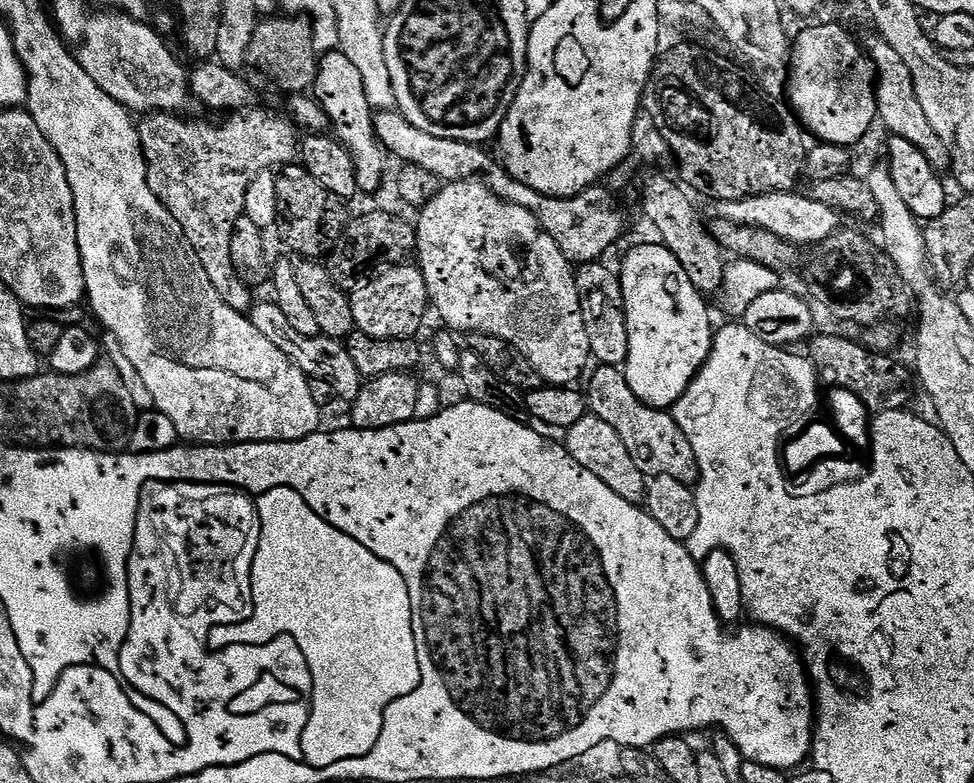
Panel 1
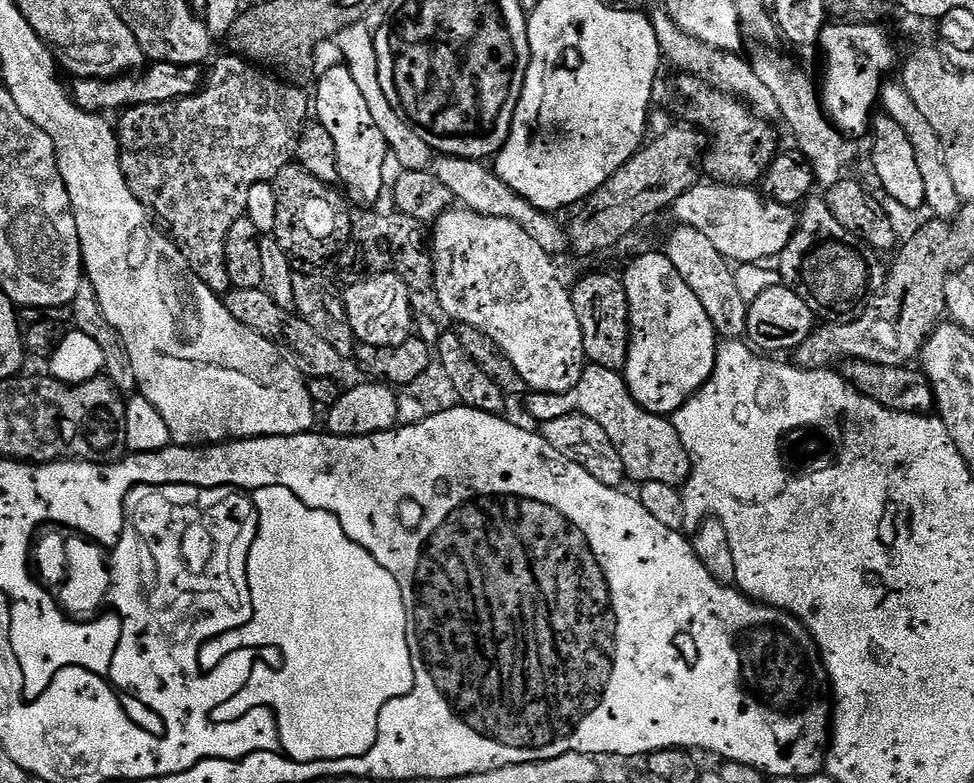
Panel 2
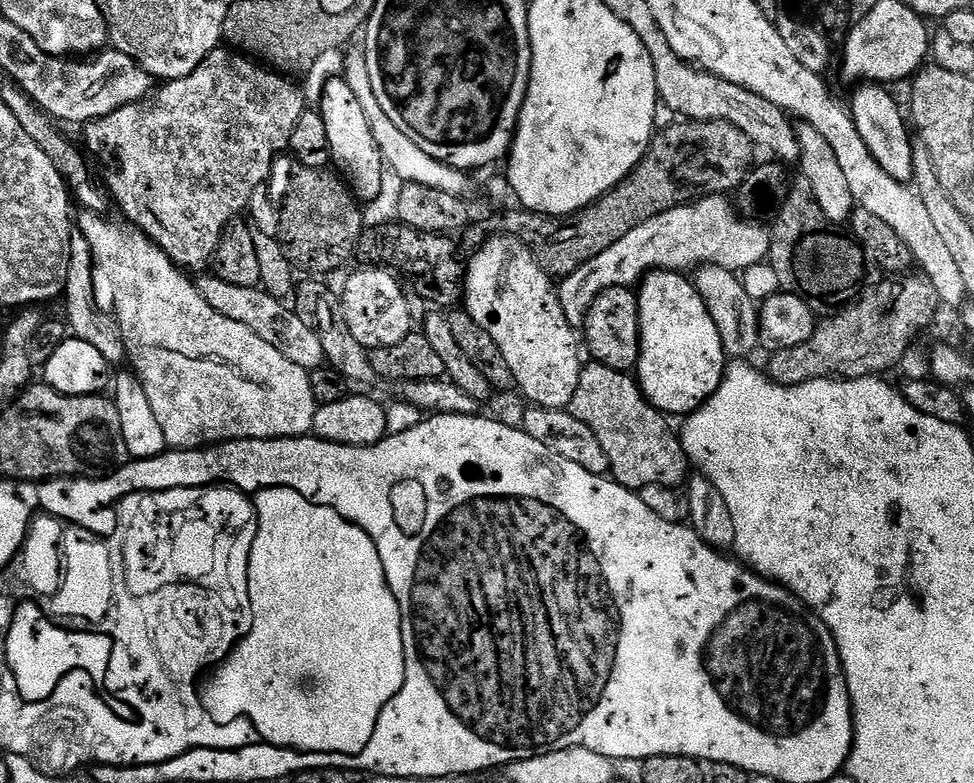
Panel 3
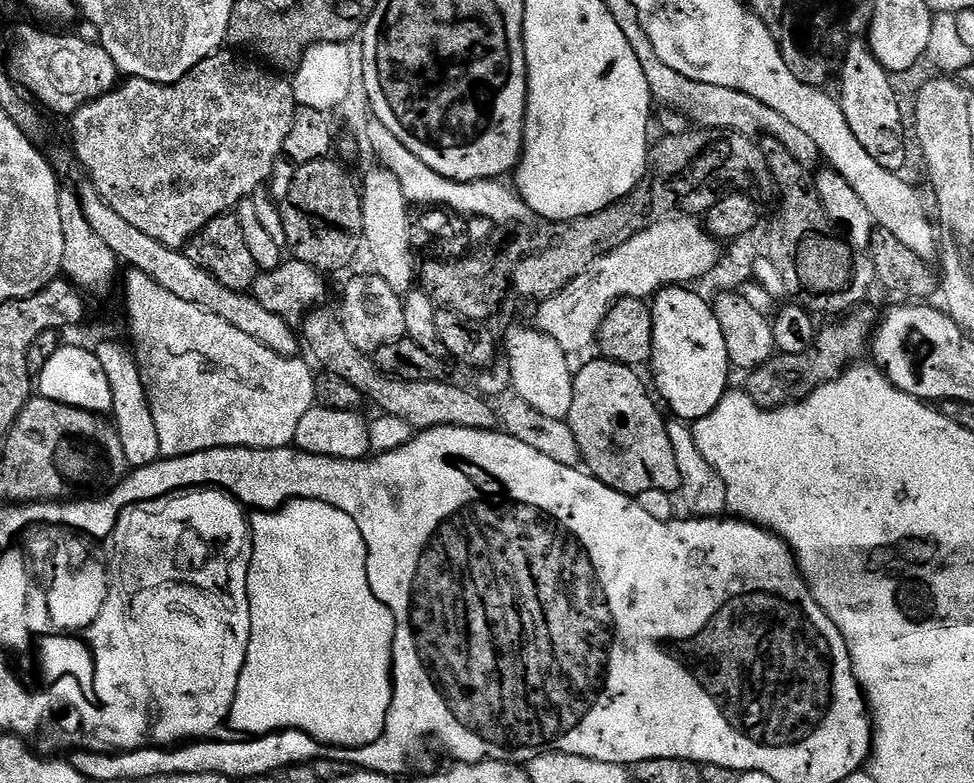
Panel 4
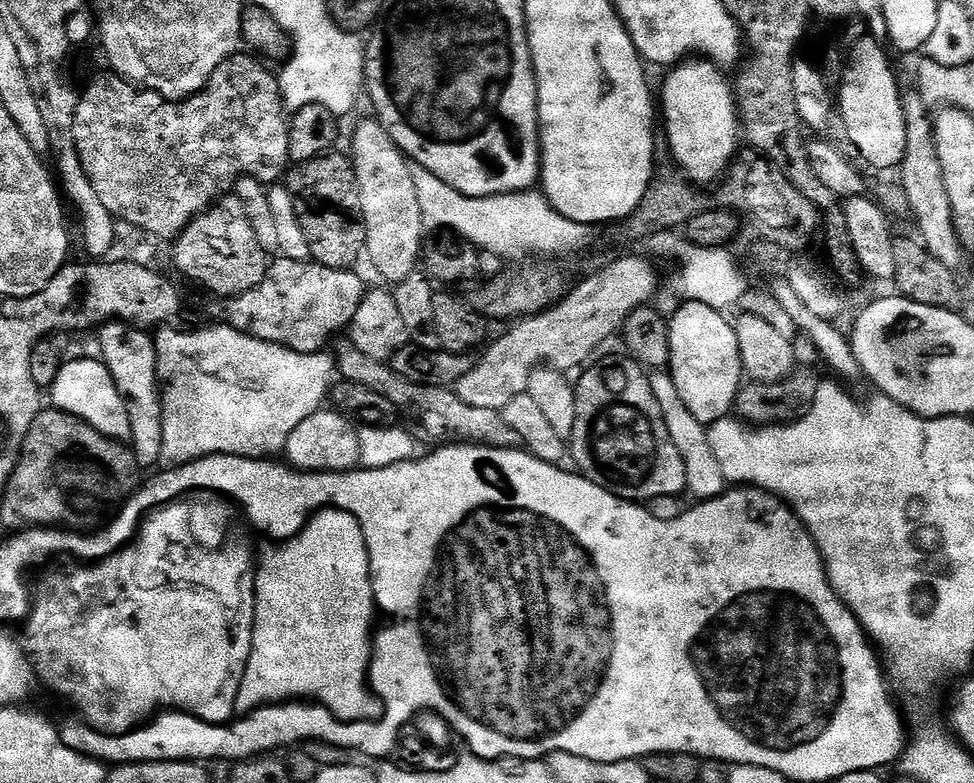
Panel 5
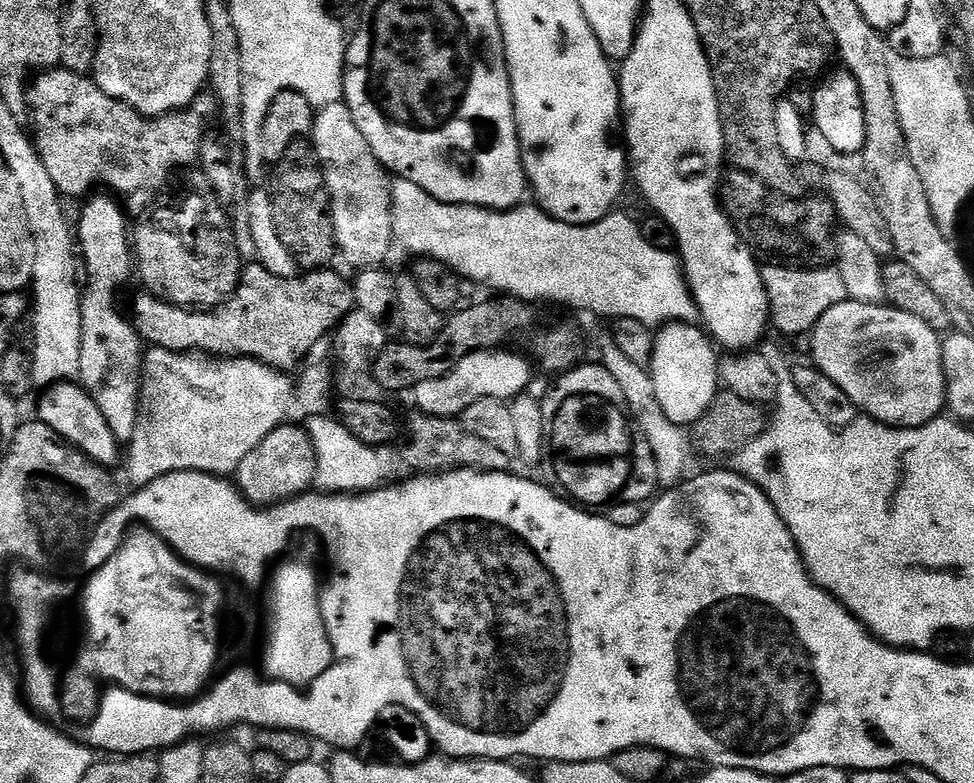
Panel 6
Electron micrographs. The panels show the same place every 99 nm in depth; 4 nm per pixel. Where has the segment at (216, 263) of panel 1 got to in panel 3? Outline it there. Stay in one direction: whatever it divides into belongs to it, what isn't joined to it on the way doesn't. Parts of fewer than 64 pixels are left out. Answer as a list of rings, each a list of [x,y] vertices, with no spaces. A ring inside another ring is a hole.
[[[217,50],[211,52],[200,63],[200,67],[193,70],[186,78],[161,83],[152,95],[147,96],[145,100],[122,106],[122,110],[114,110],[114,114],[106,114],[101,120],[94,120],[87,125],[86,132],[88,132],[89,138],[104,144],[105,150],[116,159],[117,172],[110,173],[108,184],[106,183],[107,191],[114,197],[115,207],[117,204],[124,211],[125,216],[123,217],[127,220],[127,223],[132,224],[135,228],[142,229],[176,263],[177,268],[187,270],[189,273],[203,273],[207,269],[204,267],[207,264],[209,267],[215,261],[218,242],[222,238],[228,223],[237,219],[243,213],[240,212],[243,208],[245,211],[251,205],[254,190],[263,188],[269,183],[267,181],[268,175],[272,172],[272,163],[275,162],[276,155],[279,152],[287,153],[289,151],[294,126],[298,126],[298,118],[302,118],[302,114],[306,111],[303,91],[297,86],[295,88],[292,84],[295,83],[291,79],[285,78],[281,73],[271,71],[235,50]]]

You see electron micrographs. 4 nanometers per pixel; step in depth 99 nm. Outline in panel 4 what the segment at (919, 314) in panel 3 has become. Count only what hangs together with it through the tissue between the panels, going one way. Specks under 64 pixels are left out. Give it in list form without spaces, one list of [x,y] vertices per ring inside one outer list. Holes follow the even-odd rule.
[[[865,307],[861,312],[853,311],[845,315],[841,319],[845,319],[841,324],[832,324],[824,329],[821,327],[815,333],[813,344],[804,353],[774,354],[765,364],[751,369],[747,373],[748,397],[760,408],[784,408],[787,404],[806,399],[815,388],[821,388],[831,380],[838,379],[841,372],[859,361],[856,359],[863,352],[865,355],[869,351],[870,341],[878,324],[878,316],[871,312],[873,311],[871,307]]]

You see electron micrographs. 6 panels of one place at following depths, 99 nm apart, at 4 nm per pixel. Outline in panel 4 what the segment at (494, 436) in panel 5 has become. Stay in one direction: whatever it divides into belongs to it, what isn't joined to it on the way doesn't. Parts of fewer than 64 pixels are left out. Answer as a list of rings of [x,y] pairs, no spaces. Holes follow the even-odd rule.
[[[328,306],[312,309],[302,321],[302,340],[312,351],[319,367],[326,372],[339,374],[346,378],[350,386],[354,386],[369,401],[380,407],[381,413],[402,418],[402,422],[410,422],[413,430],[426,428],[469,428],[470,430],[493,431],[498,424],[498,412],[487,404],[489,401],[475,391],[467,392],[453,382],[410,382],[409,380],[394,380],[391,376],[378,370],[375,359],[369,353],[358,350],[354,342],[350,342],[346,330],[342,326],[339,315],[332,312]],[[304,328],[304,332],[303,332]],[[476,395],[476,396],[475,396]],[[484,400],[485,401],[484,401]]]

